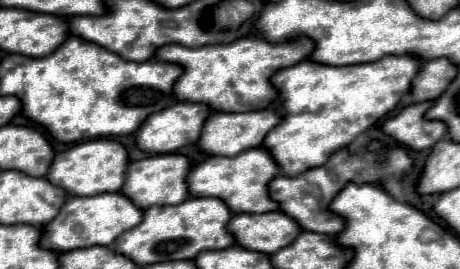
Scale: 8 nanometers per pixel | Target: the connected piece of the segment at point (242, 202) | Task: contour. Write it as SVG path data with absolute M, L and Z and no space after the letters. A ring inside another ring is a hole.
M264 147L248 149L238 157L210 157L190 169L186 177L190 197L216 197L228 205L232 213L268 213L278 205L268 197L268 181L278 175L278 165Z

